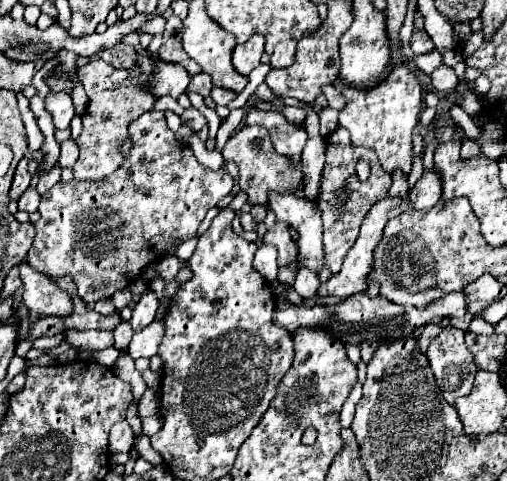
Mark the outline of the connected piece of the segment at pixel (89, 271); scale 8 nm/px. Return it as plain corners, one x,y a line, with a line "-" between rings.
146,111
144,115
140,115
138,119
134,119
134,123
130,123
130,143
126,143
126,159
122,161
122,167
118,167
118,171
114,171
114,175
108,175
106,179
102,181
70,181
70,183
56,183
48,193
42,195
42,203
40,203
40,221
34,225
36,227
36,237
34,237
34,243
28,251
28,265
34,267
36,271
44,273
44,275
70,275
74,279
74,283
78,285
78,295
86,301
86,303
94,303
94,301
100,301
100,299
106,299
106,297
112,297
116,291
128,287
140,273
142,269
152,263
154,259
162,257
166,253
166,249
170,245
174,245
176,241
186,241
190,237
194,237
198,233
198,227
206,215
206,211
210,207
214,207
222,197
226,197
230,191
232,191
232,177
228,175
226,169
220,169
220,171
212,171
208,167
204,167
192,153
192,149
186,145
186,143
178,143
174,139
174,133
168,129
166,125
166,119
164,119
164,113
162,111

